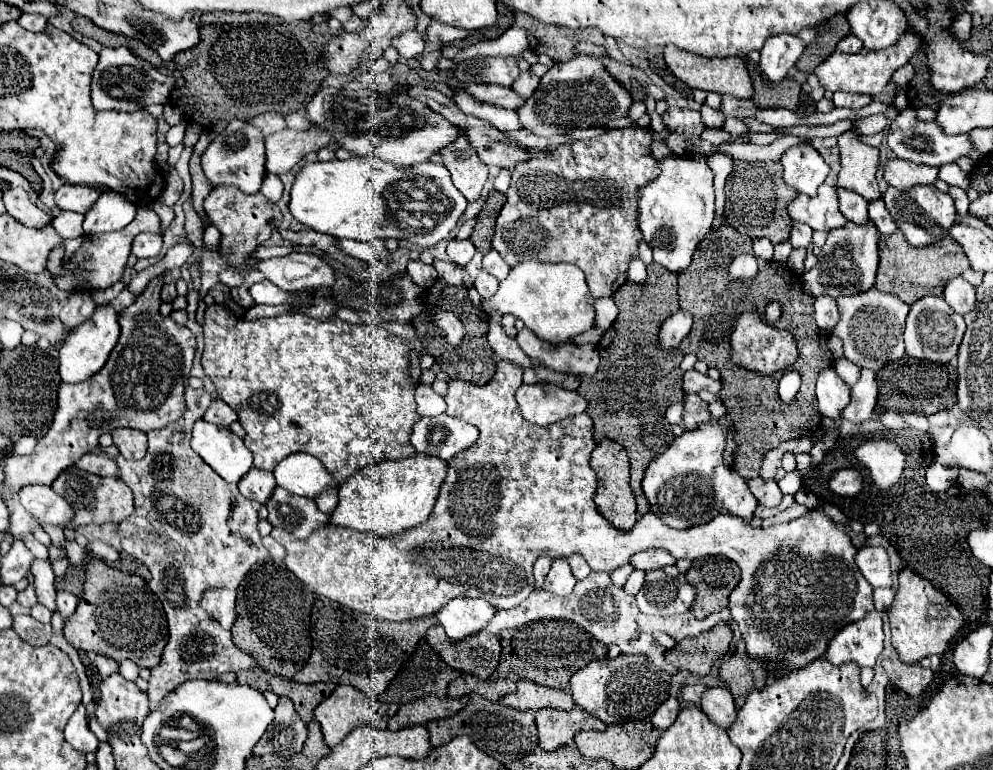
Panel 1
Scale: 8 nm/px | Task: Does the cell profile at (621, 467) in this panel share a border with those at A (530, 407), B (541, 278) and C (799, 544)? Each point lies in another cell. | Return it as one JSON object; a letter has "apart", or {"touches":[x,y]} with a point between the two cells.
{"A":"apart","B":"apart","C":{"touches":[595,494]}}

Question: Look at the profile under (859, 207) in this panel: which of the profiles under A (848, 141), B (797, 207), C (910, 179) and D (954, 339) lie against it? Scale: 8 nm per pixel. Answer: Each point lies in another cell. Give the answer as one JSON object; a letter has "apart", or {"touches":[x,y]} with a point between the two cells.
{"A":{"touches":[854,191]},"B":{"touches":[838,205]},"C":"apart","D":"apart"}

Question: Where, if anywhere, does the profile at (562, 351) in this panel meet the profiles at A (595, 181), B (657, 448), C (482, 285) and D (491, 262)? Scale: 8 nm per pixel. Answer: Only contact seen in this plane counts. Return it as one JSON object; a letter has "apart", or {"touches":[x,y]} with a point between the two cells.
{"A":"apart","B":{"touches":[586,375]},"C":"apart","D":"apart"}

